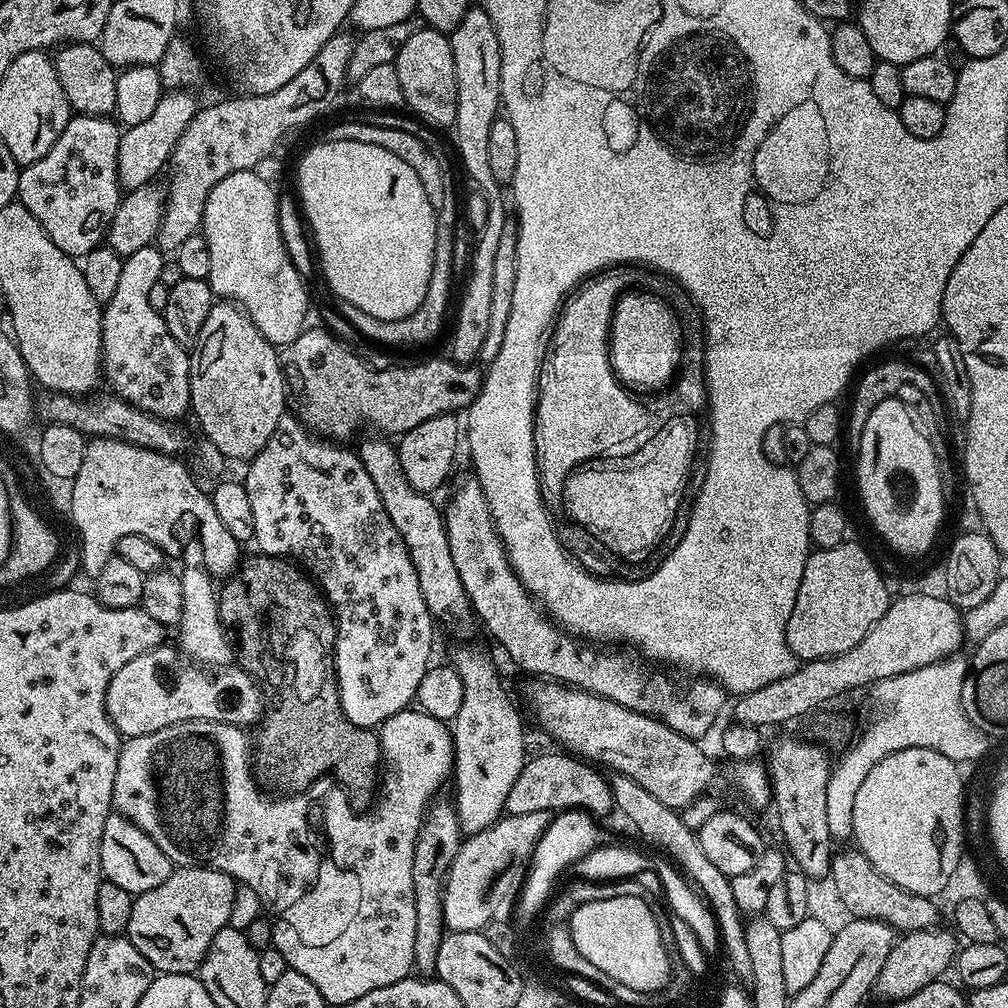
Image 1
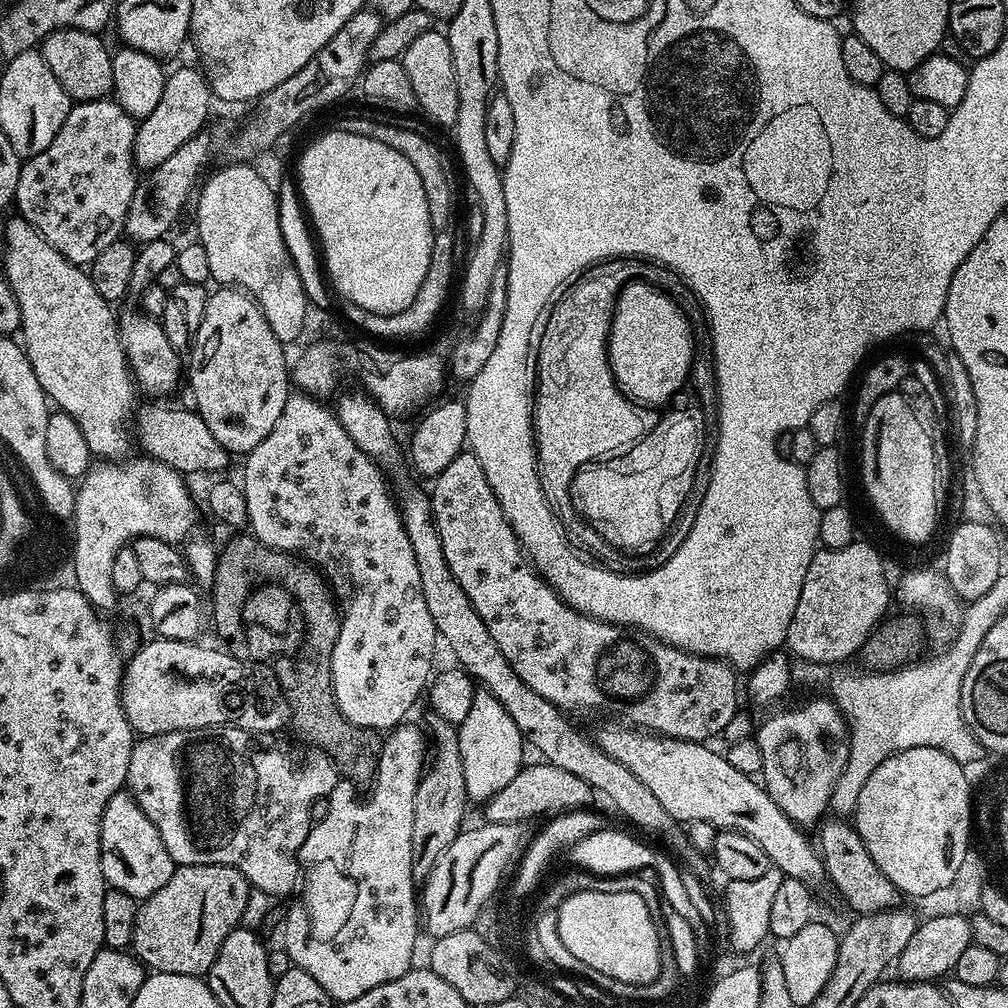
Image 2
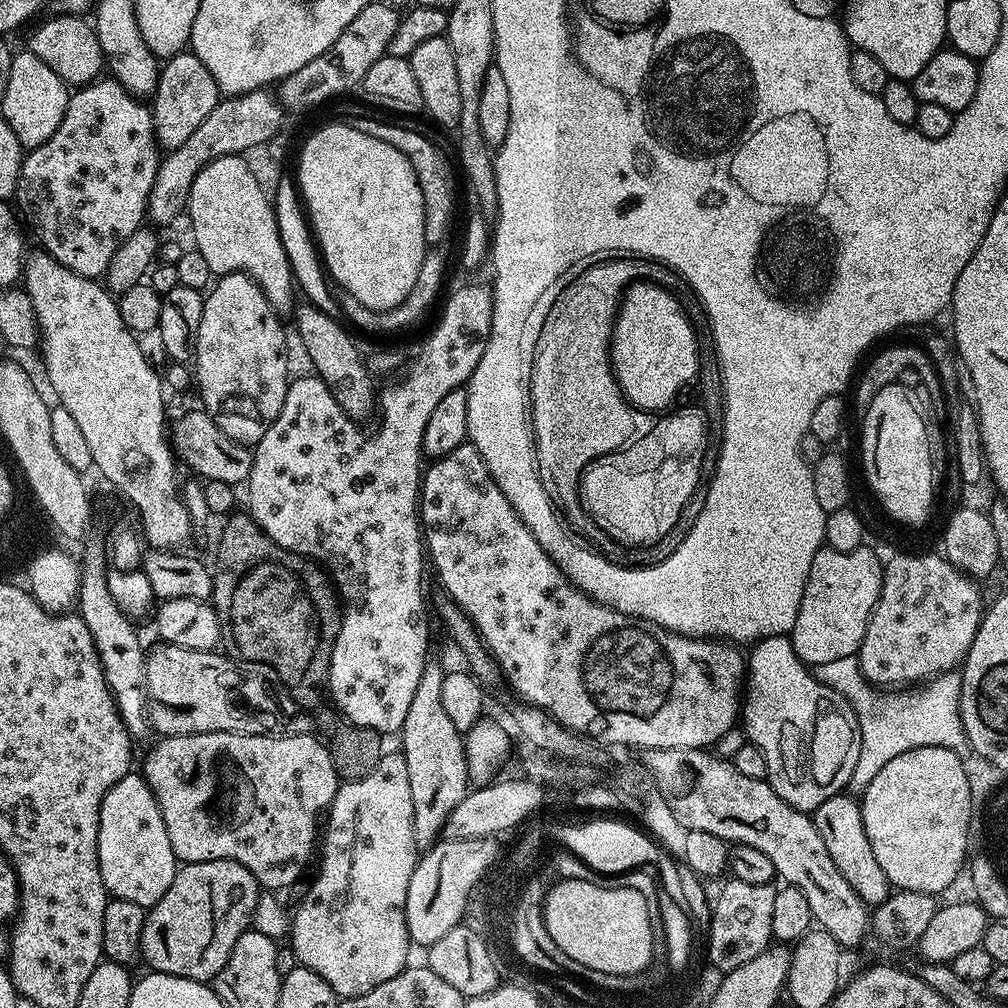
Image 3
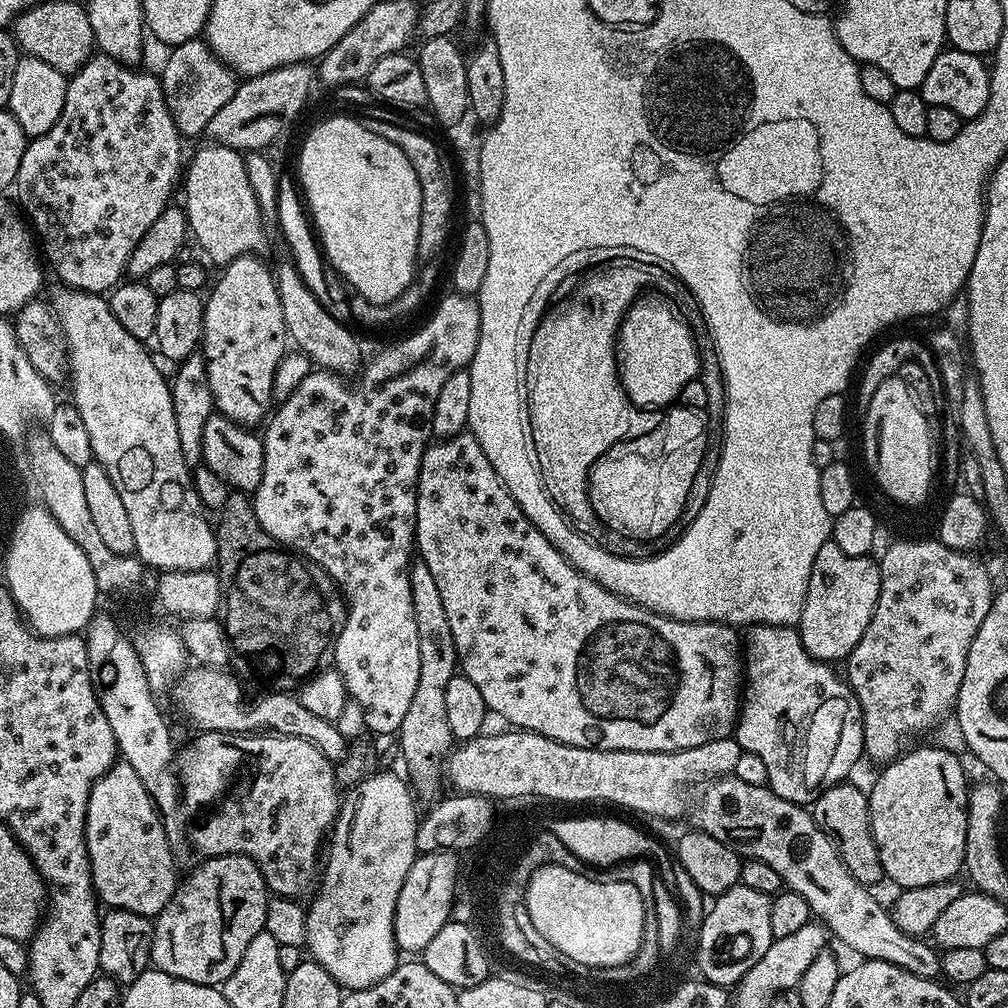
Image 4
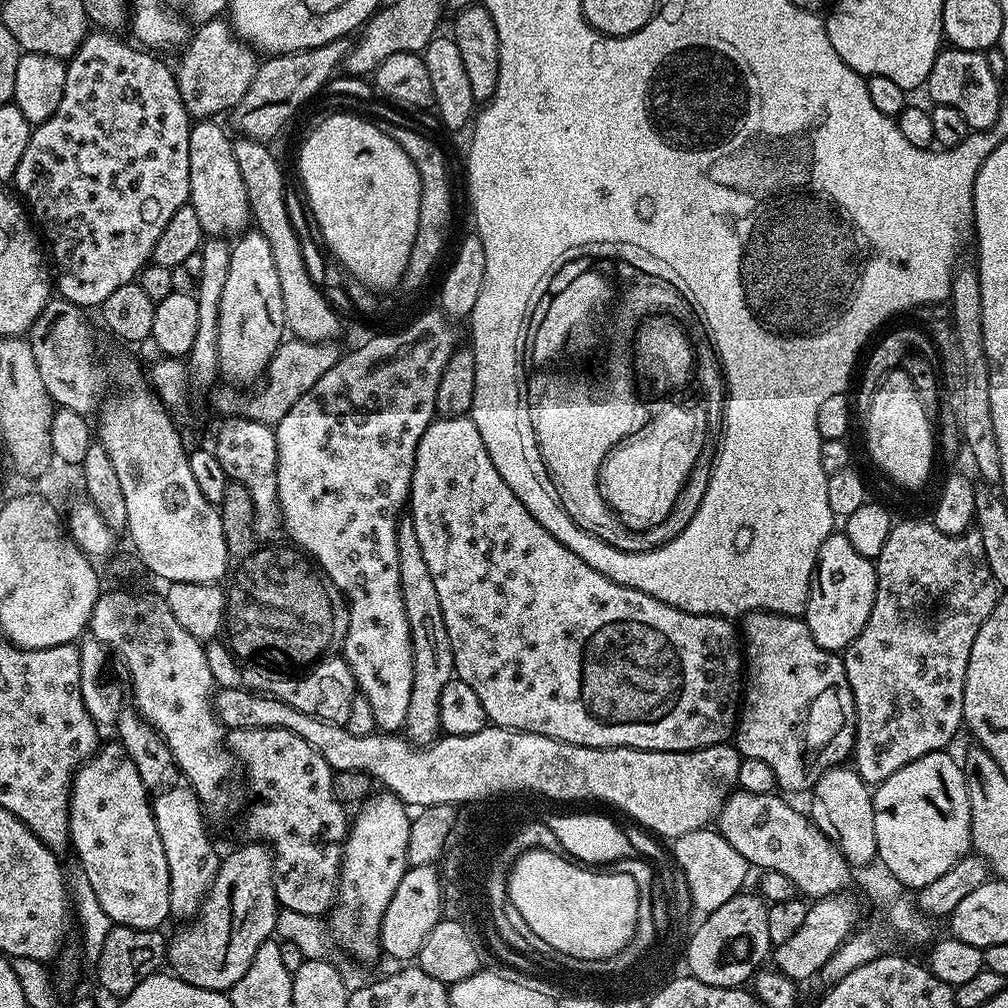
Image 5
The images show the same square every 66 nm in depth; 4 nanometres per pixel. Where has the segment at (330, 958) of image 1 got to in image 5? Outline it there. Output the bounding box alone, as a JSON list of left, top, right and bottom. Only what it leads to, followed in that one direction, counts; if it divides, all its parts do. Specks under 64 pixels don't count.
[330,790,412,966]

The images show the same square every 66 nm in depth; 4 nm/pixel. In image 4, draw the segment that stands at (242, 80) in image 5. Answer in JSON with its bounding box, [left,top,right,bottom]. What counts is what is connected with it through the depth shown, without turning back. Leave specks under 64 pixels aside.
[159,39,238,137]

